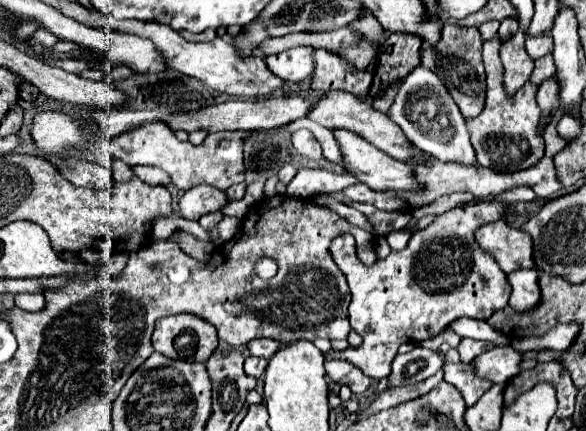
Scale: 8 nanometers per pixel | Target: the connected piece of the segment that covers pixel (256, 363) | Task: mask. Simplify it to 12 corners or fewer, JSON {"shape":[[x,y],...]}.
{"shape":[[246,359],[246,371],[252,377],[264,373],[268,359]]}

